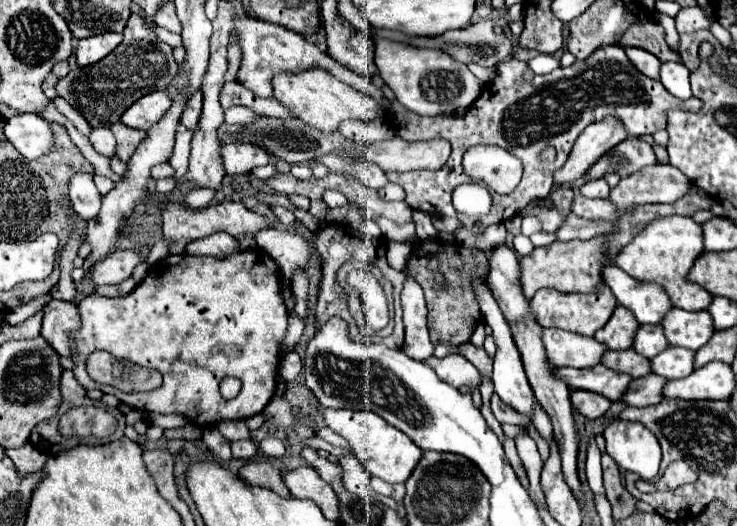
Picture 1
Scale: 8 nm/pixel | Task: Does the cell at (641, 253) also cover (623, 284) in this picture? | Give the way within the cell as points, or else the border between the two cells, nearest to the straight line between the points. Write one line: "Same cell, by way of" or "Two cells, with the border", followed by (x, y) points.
Two cells, with the border (613, 262), (623, 269), (625, 273), (631, 275), (632, 278), (644, 282), (658, 283), (661, 287), (664, 287), (674, 307)

